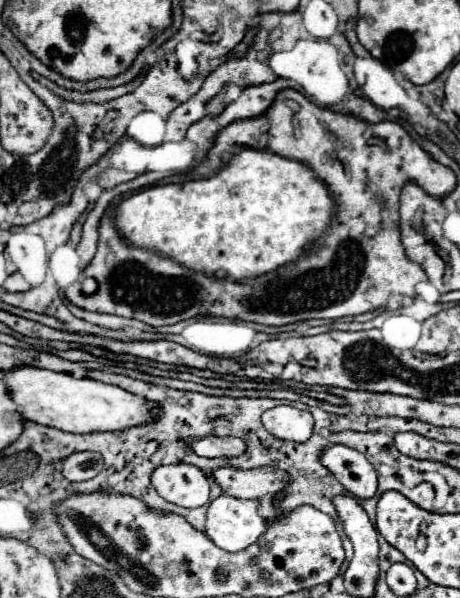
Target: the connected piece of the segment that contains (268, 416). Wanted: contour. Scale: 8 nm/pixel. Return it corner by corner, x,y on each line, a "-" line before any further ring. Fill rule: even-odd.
290,405
268,409
262,415
262,423
268,429
268,433
272,433
274,437
284,441
296,441
296,443
308,441
314,431
312,413
290,407

